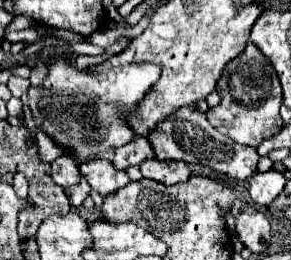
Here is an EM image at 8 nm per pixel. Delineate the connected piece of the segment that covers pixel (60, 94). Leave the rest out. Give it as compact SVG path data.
M64 56L50 60L50 72L44 78L44 82L36 88L30 86L28 98L30 98L30 110L32 118L38 126L38 130L46 132L66 154L80 158L80 162L88 162L90 156L96 156L98 152L112 150L126 146L136 136L130 132L130 124L126 124L126 112L134 112L138 104L144 100L144 96L150 92L150 88L158 82L158 76L162 76L162 66L158 64L126 64L124 68L110 68L108 72L86 72L78 70L70 64Z

